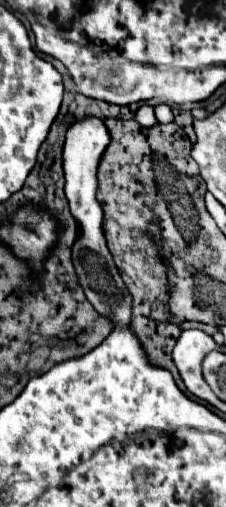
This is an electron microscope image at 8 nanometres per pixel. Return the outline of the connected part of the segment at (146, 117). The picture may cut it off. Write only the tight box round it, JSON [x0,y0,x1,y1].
[135,106,157,128]

